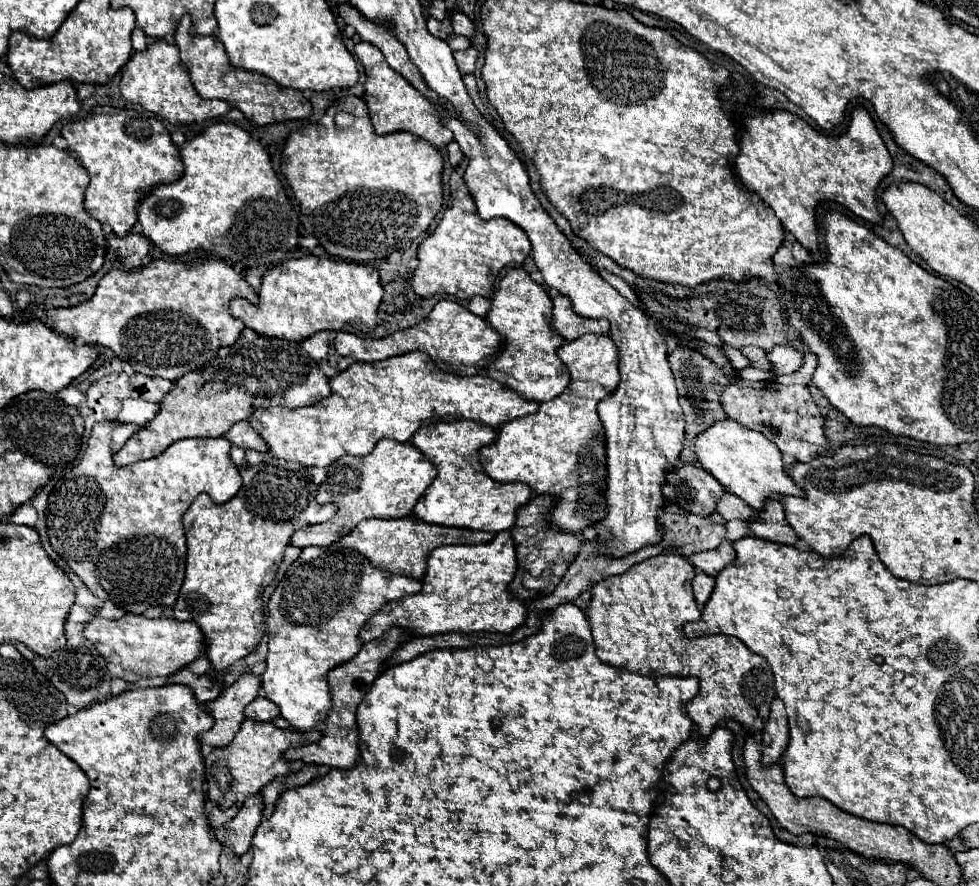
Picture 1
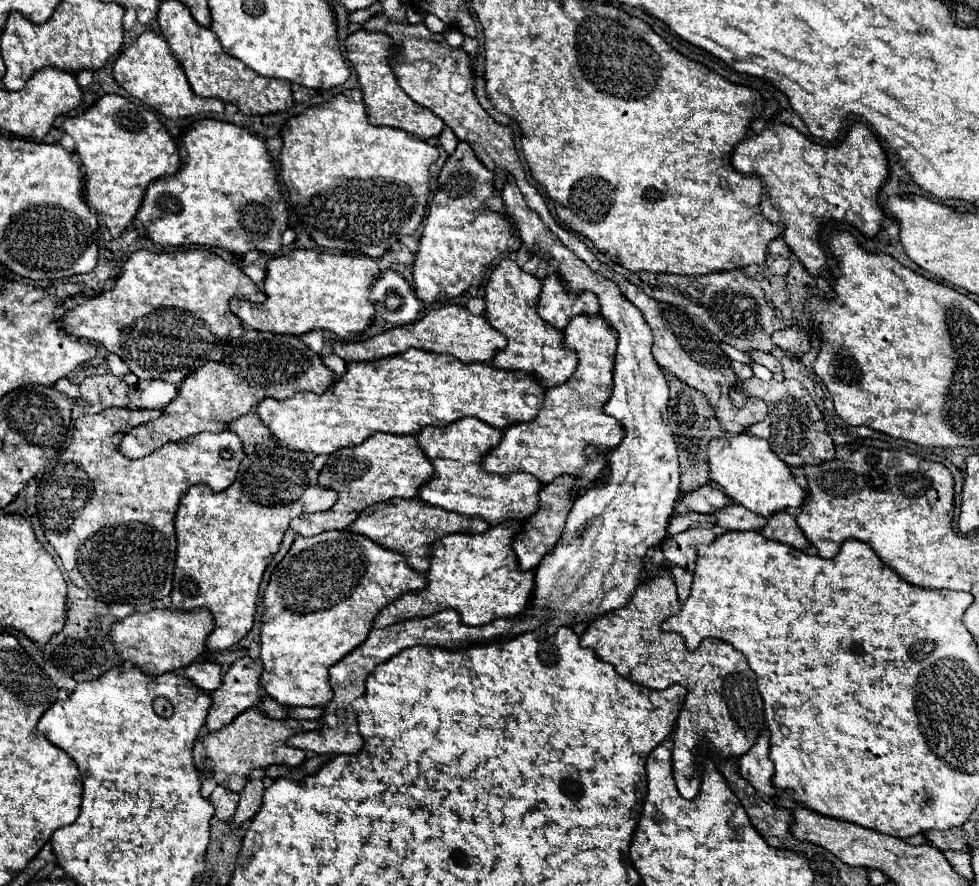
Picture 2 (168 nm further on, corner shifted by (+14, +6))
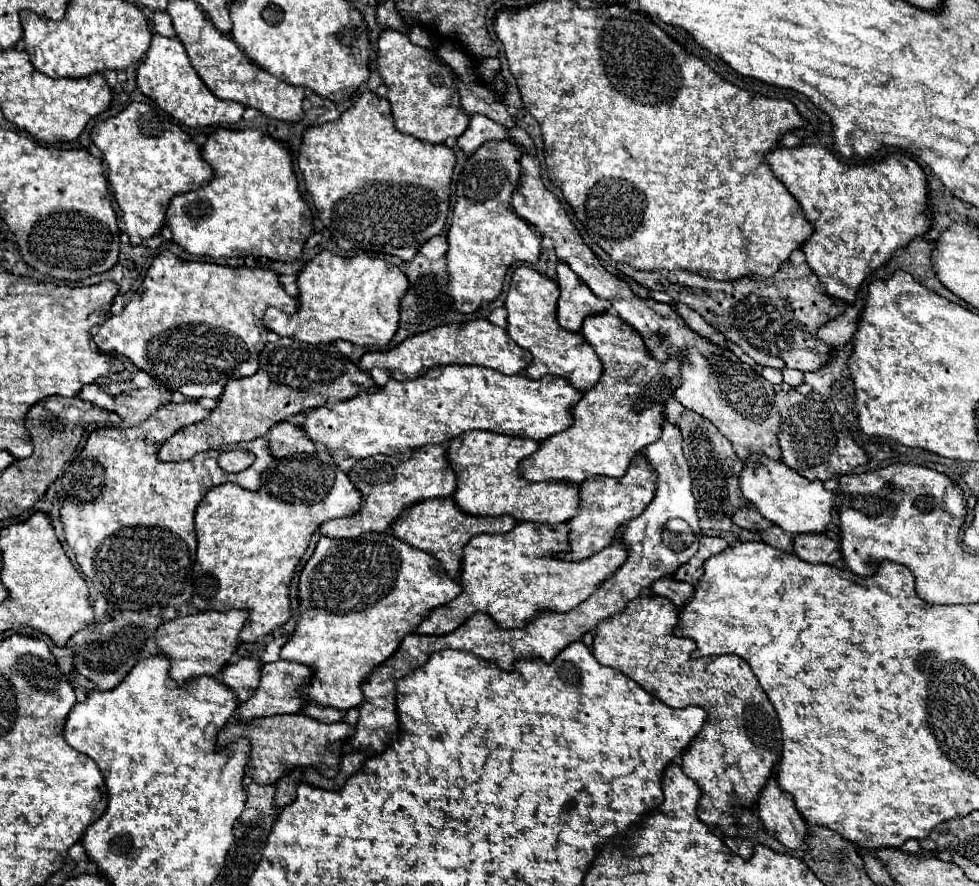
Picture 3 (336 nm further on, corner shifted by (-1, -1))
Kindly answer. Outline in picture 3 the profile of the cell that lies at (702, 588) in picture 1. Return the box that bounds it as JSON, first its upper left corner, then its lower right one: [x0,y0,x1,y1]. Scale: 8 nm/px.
[653,578,695,608]

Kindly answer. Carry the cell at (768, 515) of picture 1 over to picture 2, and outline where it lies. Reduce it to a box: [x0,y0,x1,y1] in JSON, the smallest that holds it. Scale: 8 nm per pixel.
[762,511,810,551]

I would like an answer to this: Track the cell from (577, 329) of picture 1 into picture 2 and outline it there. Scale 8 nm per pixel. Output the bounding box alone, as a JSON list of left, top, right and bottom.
[538,275,600,329]

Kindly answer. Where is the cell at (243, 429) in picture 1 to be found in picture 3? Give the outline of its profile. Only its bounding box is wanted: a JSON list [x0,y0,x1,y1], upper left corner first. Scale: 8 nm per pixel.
[265,420,315,458]

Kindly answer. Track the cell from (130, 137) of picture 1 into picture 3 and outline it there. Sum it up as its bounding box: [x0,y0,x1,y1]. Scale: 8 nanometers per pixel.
[91,102,211,246]

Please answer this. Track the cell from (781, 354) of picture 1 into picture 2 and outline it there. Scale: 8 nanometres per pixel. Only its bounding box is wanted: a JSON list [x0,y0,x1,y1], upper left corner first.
[772,325,810,355]

